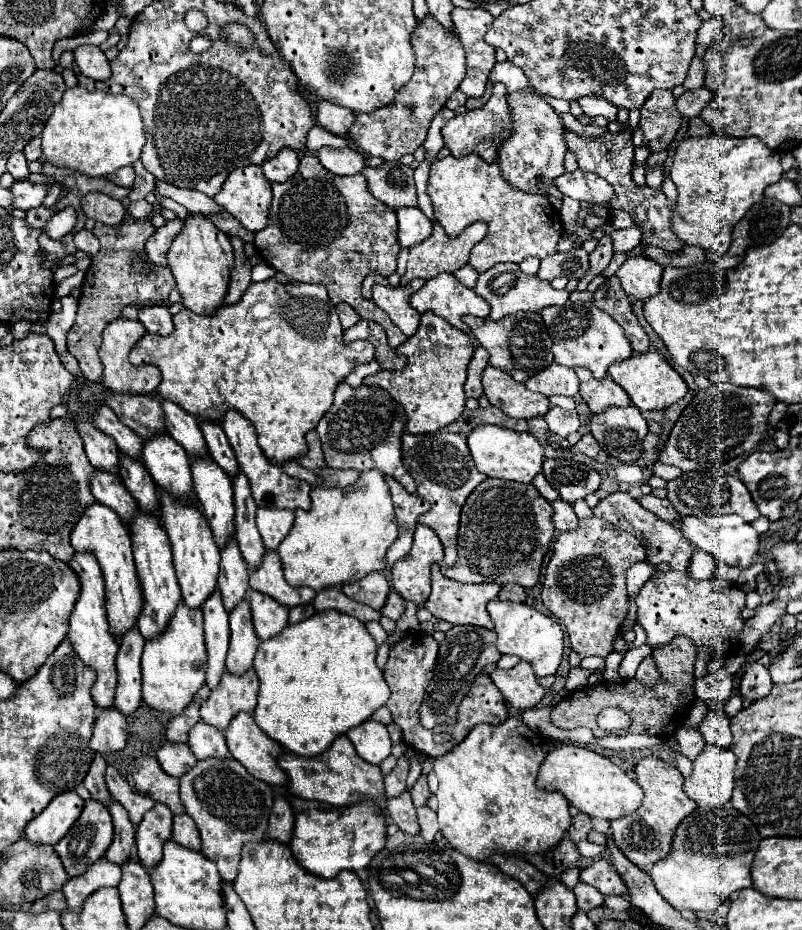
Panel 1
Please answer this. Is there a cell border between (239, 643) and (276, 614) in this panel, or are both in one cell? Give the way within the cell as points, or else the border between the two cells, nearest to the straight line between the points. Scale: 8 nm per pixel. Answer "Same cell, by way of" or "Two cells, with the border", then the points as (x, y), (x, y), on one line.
Two cells, with the border (247, 598), (250, 602), (253, 626), (261, 641)

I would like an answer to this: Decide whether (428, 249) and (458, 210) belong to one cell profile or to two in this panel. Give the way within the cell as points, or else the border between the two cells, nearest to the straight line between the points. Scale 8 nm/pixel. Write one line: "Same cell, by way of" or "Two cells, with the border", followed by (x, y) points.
Two cells, with the border (435, 220), (442, 225), (444, 231), (450, 237), (457, 237), (468, 225), (476, 221), (484, 221)

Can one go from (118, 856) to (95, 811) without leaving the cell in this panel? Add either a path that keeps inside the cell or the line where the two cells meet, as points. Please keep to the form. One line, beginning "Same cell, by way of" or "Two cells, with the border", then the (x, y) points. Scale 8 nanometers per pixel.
Two cells, with the border (105, 856), (106, 851), (108, 850), (110, 843), (112, 843), (112, 839), (114, 836), (113, 819), (110, 815), (109, 809), (107, 808), (107, 805)

